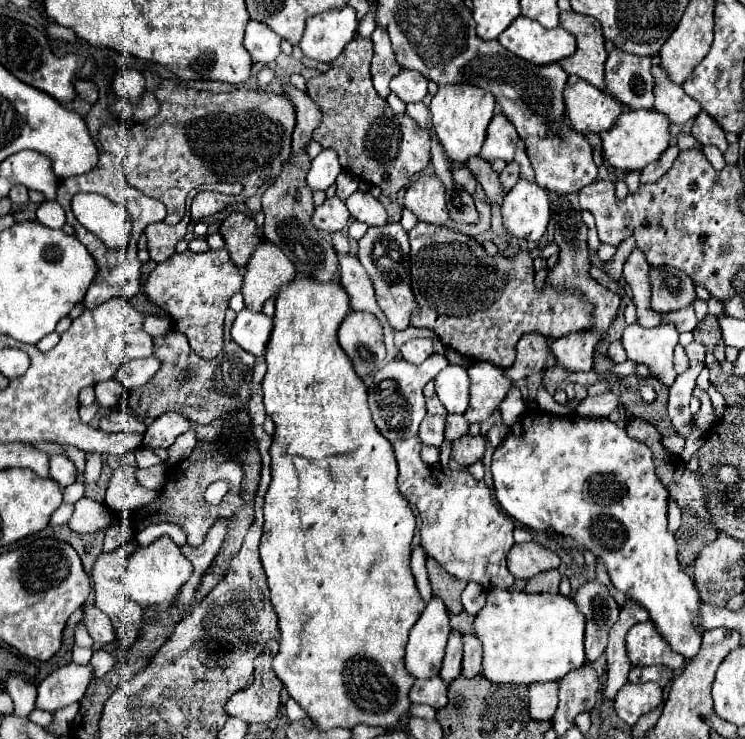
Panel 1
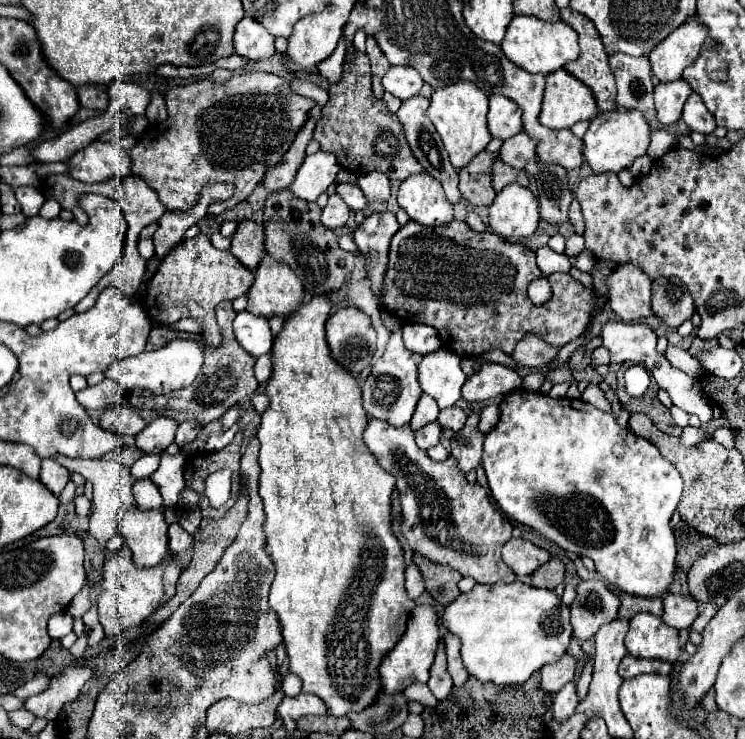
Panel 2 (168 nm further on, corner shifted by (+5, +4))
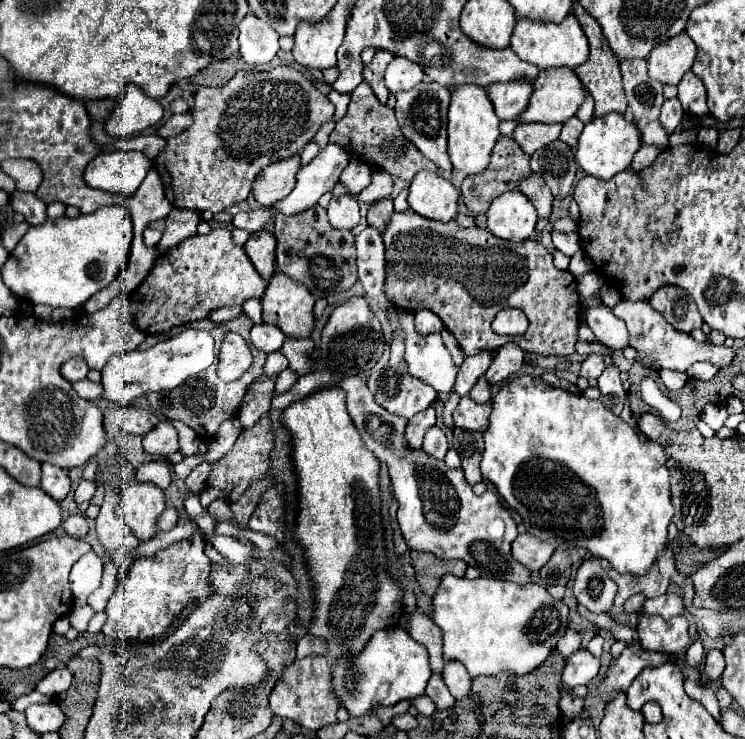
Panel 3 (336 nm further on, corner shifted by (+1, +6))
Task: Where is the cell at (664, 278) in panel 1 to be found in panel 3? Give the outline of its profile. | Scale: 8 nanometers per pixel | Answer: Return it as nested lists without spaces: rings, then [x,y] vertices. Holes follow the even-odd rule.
[[[663,285],[649,297],[649,303],[667,319],[669,325],[685,333],[693,331],[695,327],[701,327],[703,323],[695,301],[689,297],[687,291],[677,285]]]

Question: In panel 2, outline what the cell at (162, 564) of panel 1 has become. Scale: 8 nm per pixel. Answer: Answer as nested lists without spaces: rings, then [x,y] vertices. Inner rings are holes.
[[[125,509],[119,523],[119,533],[123,543],[133,551],[133,561],[139,567],[159,565],[169,551],[167,523],[159,509]]]

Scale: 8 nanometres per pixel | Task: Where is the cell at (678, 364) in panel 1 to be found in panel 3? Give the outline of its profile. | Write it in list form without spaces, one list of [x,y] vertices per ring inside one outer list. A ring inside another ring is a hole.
[[[695,363],[687,369],[687,375],[693,379],[701,379],[701,381],[709,381],[713,375],[717,373],[717,369],[711,363]]]

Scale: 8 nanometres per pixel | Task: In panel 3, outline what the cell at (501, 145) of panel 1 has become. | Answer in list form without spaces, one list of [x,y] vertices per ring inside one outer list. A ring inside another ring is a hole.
[[[525,81],[499,83],[489,87],[489,99],[501,121],[519,121],[521,113],[529,105],[531,93],[533,93],[533,87],[527,85]]]

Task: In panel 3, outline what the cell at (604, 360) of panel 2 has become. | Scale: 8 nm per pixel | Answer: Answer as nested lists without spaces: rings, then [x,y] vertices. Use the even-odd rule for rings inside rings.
[[[591,353],[583,363],[581,363],[581,377],[585,379],[597,379],[605,369],[605,361],[601,355]]]

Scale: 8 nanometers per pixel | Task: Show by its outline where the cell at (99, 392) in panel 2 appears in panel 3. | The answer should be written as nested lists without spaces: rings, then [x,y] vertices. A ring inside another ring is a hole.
[[[83,379],[83,381],[77,381],[73,383],[77,395],[81,399],[87,399],[87,401],[93,401],[93,399],[99,399],[103,395],[103,385],[101,383],[93,383],[89,379]]]

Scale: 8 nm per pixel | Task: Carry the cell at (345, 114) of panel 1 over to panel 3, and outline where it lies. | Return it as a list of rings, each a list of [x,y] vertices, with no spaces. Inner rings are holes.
[[[365,81],[351,93],[347,113],[343,119],[337,121],[337,125],[329,137],[329,143],[337,143],[353,159],[359,159],[371,167],[385,169],[391,175],[401,177],[405,181],[411,181],[419,171],[425,171],[425,169],[437,171],[437,165],[433,161],[427,161],[427,157],[423,157],[419,153],[419,149],[415,149],[415,145],[411,145],[411,141],[407,141],[401,135],[401,129],[395,119],[395,111],[389,109],[387,105],[379,103],[375,93],[371,91],[369,83],[365,83]]]

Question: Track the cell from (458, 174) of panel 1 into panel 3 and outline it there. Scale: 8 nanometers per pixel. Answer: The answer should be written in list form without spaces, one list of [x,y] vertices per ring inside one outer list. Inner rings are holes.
[[[499,137],[499,141],[493,147],[493,153],[491,153],[489,167],[479,175],[469,175],[463,179],[463,183],[461,183],[463,201],[473,213],[485,213],[495,197],[499,197],[505,191],[517,189],[515,181],[519,181],[519,177],[527,177],[527,173],[531,173],[529,157],[527,155],[521,157],[521,149],[519,149],[519,145],[515,145],[515,141],[511,137]]]

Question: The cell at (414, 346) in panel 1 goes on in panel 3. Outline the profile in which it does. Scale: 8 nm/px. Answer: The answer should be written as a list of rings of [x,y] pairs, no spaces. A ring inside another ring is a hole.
[[[417,311],[415,313],[415,331],[419,335],[429,335],[429,333],[441,333],[443,323],[439,317],[431,311]]]

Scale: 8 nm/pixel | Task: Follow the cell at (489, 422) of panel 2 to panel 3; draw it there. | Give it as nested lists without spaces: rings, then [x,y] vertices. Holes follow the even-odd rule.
[[[461,397],[453,419],[455,419],[455,427],[463,427],[469,431],[479,431],[483,433],[489,425],[489,415],[491,415],[491,401],[477,405],[471,397]]]

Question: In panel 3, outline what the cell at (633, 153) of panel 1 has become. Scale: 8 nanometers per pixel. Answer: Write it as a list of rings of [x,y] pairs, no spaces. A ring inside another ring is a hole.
[[[609,113],[605,117],[595,117],[591,123],[585,125],[583,133],[579,135],[579,147],[575,159],[579,167],[593,177],[611,179],[613,175],[629,169],[635,153],[641,147],[641,131],[633,121],[627,121],[619,113]]]

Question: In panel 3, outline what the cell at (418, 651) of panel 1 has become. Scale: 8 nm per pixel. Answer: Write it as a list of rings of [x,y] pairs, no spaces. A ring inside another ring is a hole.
[[[395,627],[375,633],[375,637],[371,637],[371,645],[367,645],[363,655],[355,657],[355,665],[351,665],[351,669],[347,669],[347,665],[333,669],[333,687],[339,703],[347,707],[349,715],[359,717],[373,711],[377,705],[389,707],[401,699],[423,695],[429,677],[431,667],[425,645],[413,641],[403,627]]]

